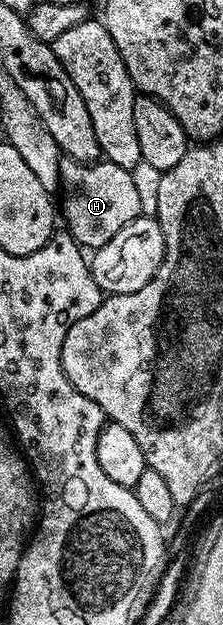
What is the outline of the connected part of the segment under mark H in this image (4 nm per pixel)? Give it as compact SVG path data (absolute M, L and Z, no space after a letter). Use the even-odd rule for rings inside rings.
M99 159L93 163L63 160L60 167L60 217L66 220L65 232L87 250L98 250L122 227L141 214L139 194L131 170ZM62 197L62 201L61 201Z

